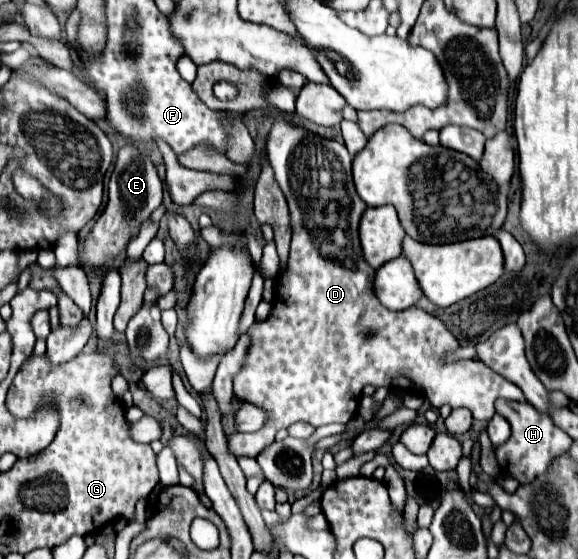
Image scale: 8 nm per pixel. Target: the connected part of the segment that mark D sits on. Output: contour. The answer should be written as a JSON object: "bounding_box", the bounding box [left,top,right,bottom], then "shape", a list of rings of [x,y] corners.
{"bounding_box":[226,118,524,456],"shape":[[[276,118],[268,136],[268,158],[280,184],[292,222],[292,246],[288,258],[288,270],[276,280],[276,302],[272,314],[266,322],[258,322],[248,328],[250,348],[244,362],[244,368],[234,376],[234,392],[240,398],[246,398],[250,404],[256,404],[268,414],[264,428],[252,434],[232,432],[226,436],[228,450],[240,456],[256,456],[270,442],[280,428],[288,428],[294,422],[306,422],[314,428],[324,424],[346,424],[358,408],[358,396],[366,384],[380,388],[398,388],[398,390],[416,390],[424,392],[434,408],[450,404],[452,408],[470,408],[476,420],[489,421],[496,413],[496,398],[524,400],[524,394],[516,384],[504,380],[482,360],[456,360],[444,362],[444,356],[454,352],[460,342],[444,326],[442,320],[430,316],[428,312],[412,306],[402,312],[390,312],[378,304],[378,298],[372,290],[374,268],[370,268],[362,258],[362,248],[358,240],[358,222],[366,204],[356,194],[352,182],[352,156],[346,146],[320,138],[292,122]]]}

